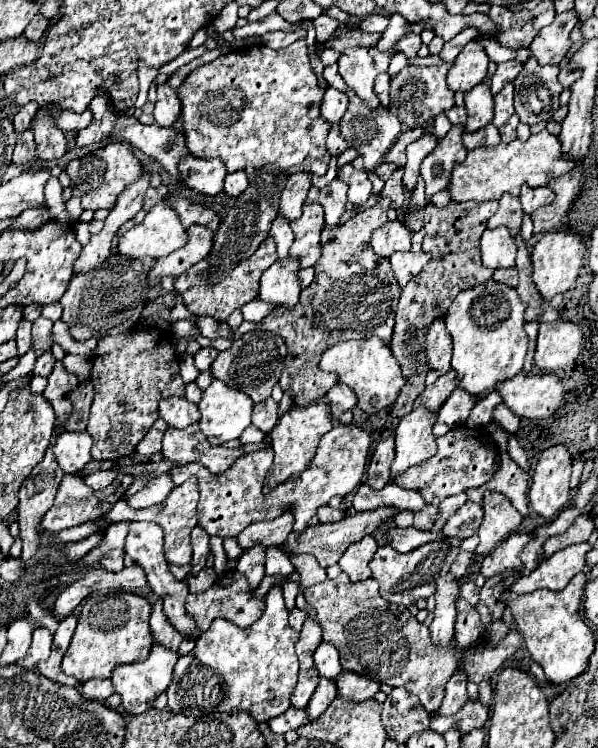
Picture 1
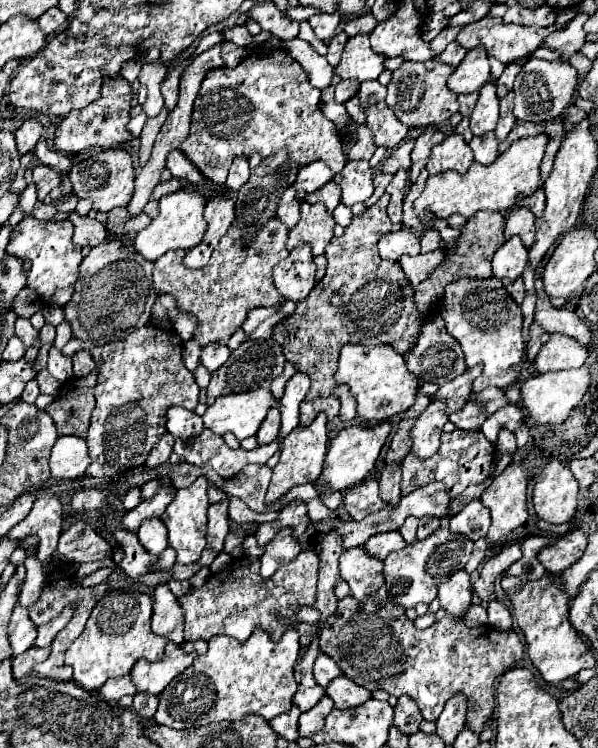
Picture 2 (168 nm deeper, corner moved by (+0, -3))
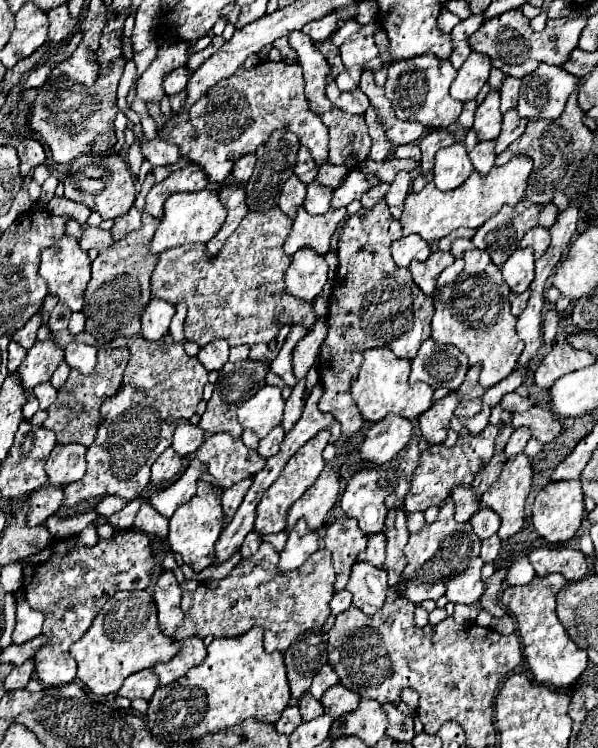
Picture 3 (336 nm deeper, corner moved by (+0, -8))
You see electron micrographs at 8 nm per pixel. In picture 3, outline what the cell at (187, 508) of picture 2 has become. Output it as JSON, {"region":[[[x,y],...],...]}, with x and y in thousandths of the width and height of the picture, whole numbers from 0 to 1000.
{"region":[[[331,643],[331,659],[314,672],[298,678],[294,686],[284,694],[281,726],[284,726],[288,737],[304,742],[311,755],[318,755],[328,766],[334,766],[341,758],[348,758],[355,753],[358,726],[368,718],[368,710],[371,710],[371,699],[368,699],[368,664],[361,664],[351,656],[351,648],[344,643]]]}

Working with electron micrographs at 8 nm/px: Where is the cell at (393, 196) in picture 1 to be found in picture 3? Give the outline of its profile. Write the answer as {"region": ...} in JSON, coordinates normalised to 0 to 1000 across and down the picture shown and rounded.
{"region":[[[669,229],[659,239],[659,245],[652,247],[652,255],[645,258],[645,271],[649,271],[659,293],[669,293],[672,279],[676,279],[676,266],[679,266],[682,255],[686,255],[686,231]]]}

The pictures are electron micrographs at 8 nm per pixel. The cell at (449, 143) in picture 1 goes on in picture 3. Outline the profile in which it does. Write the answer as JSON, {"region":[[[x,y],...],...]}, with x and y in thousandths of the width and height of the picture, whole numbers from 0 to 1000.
{"region":[[[759,191],[729,205],[726,213],[726,247],[732,253],[763,253],[793,229],[783,202],[773,191]]]}

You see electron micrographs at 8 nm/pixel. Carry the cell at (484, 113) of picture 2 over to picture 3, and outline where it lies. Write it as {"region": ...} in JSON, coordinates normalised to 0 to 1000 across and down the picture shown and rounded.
{"region":[[[823,119],[813,132],[796,146],[793,159],[793,175],[799,180],[799,189],[829,186],[839,167],[839,148],[836,148],[836,124]]]}

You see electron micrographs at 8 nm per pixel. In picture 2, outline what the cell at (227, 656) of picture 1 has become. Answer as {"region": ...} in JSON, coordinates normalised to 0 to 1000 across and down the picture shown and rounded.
{"region":[[[435,837],[425,840],[421,850],[411,858],[401,858],[388,850],[361,850],[348,858],[348,872],[331,877],[321,890],[314,890],[301,904],[291,906],[288,914],[274,920],[264,930],[264,949],[258,955],[258,965],[284,973],[314,973],[314,971],[344,971],[355,965],[391,965],[411,955],[435,955],[445,963],[468,957],[488,947],[488,930],[495,925],[492,912],[492,888],[498,882],[502,861],[498,845],[485,837],[478,840],[482,848],[472,850],[468,858],[455,858],[448,845]]]}

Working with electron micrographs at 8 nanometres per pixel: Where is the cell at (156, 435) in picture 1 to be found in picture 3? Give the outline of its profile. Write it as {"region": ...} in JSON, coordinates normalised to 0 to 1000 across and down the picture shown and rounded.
{"region":[[[281,598],[254,622],[254,646],[271,646],[288,640],[304,627],[304,611]]]}

